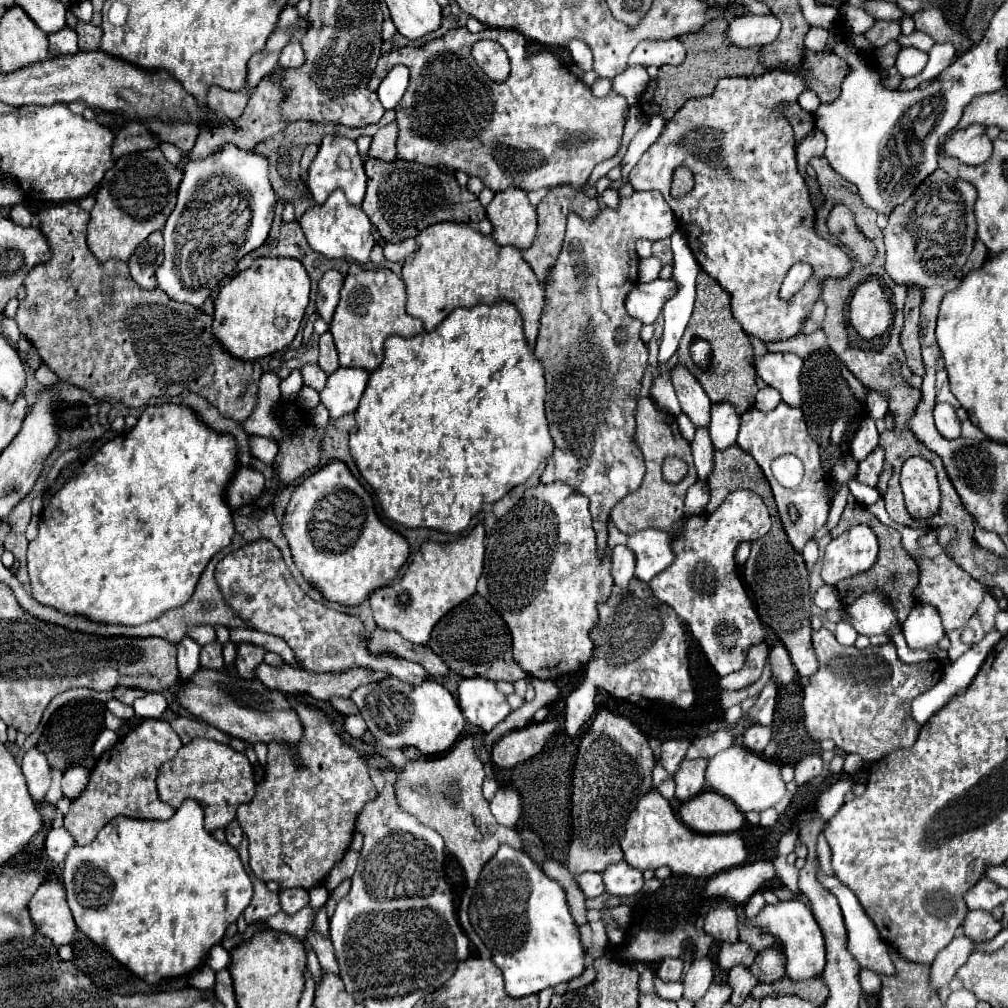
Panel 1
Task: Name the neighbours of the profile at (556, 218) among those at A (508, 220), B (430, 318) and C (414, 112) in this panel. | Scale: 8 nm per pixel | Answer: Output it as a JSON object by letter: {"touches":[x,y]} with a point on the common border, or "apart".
{"A":{"touches":[535,233]},"B":{"touches":[531,268]},"C":{"touches":[565,185]}}

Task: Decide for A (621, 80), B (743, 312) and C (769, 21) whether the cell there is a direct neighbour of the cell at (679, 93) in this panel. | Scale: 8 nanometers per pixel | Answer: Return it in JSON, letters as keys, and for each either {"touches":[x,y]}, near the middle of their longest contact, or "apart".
{"A":{"touches":[643,91]},"B":{"touches":[713,90]},"C":{"touches":[731,43]}}

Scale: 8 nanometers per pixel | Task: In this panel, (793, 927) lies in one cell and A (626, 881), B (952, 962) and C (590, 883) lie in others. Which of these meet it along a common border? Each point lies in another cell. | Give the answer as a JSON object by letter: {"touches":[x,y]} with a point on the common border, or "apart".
{"A":"apart","B":"apart","C":"apart"}

